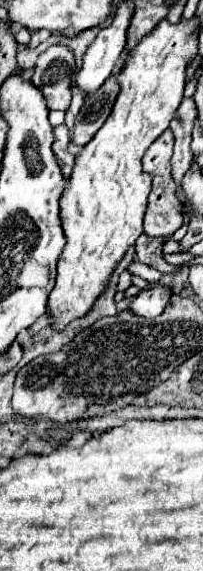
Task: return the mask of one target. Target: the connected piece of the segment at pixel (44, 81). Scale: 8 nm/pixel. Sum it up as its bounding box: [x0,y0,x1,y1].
[32,45,78,111]

